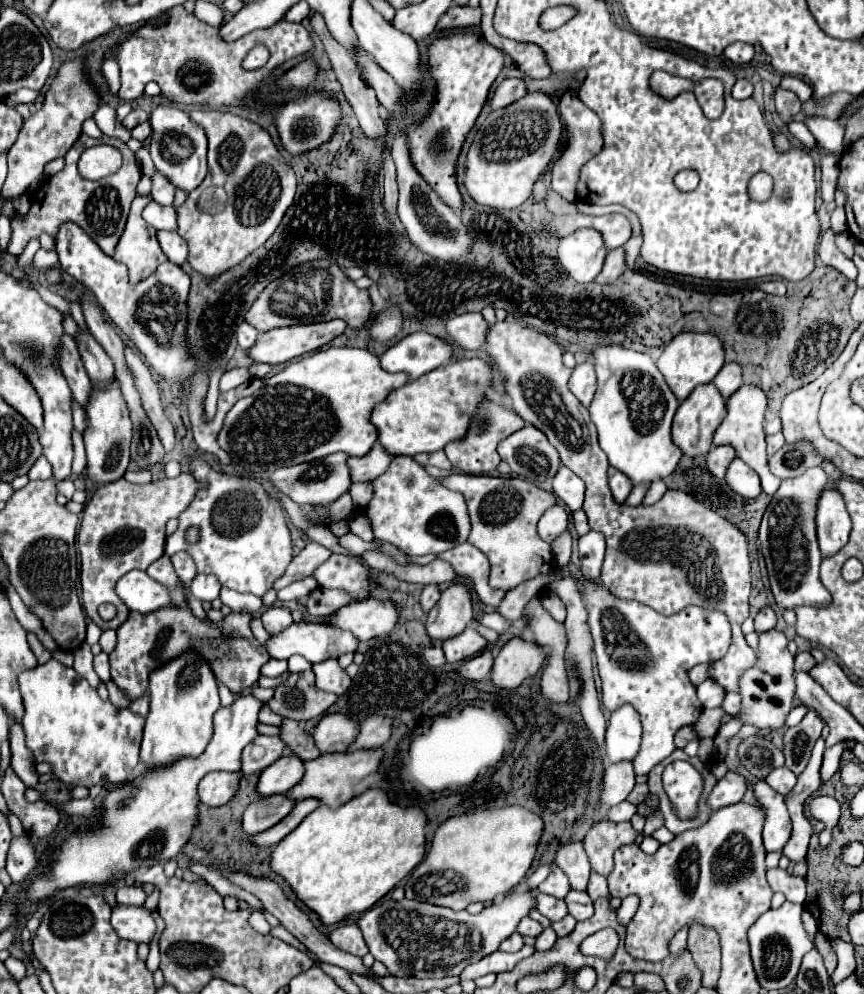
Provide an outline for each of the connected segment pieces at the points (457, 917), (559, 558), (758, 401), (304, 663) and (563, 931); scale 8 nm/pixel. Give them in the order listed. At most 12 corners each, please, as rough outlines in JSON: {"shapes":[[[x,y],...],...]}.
{"shapes":[[[527,885],[479,915],[381,899],[359,915],[391,975],[459,975],[535,909]],[[568,530],[551,543],[557,566],[570,562],[572,538]],[[743,385],[727,399],[713,445],[731,445],[767,495],[779,479],[767,467],[767,395]],[[299,655],[288,659],[291,672],[302,672],[312,668],[306,659]],[[571,915],[555,921],[551,927],[557,937],[565,937],[575,929]]]}

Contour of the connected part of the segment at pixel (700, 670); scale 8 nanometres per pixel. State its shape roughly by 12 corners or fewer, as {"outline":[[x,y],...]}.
{"outline":[[711,662],[699,664],[688,672],[695,686],[709,678]]}

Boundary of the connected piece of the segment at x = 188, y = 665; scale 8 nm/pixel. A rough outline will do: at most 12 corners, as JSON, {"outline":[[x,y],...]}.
{"outline":[[199,655],[149,677],[145,769],[199,757],[221,707]]}

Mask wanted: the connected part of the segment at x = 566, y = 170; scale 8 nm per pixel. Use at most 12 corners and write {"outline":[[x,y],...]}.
{"outline":[[573,89],[561,97],[569,143],[551,189],[577,199],[579,171],[603,147],[601,121]]}

